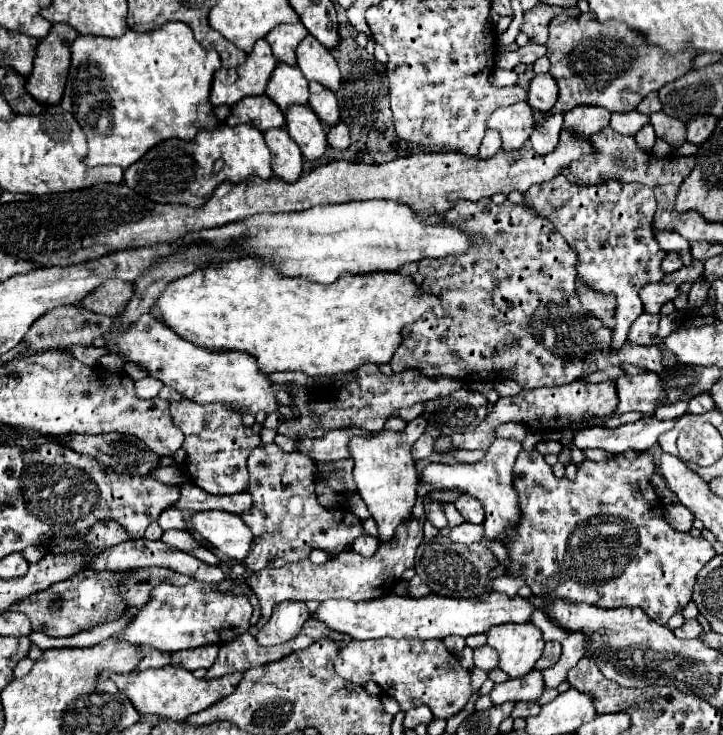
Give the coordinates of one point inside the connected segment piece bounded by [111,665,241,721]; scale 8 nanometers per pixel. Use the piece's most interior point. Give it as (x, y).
(173, 692)

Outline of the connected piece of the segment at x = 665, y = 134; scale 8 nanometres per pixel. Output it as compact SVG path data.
M651 113L649 115L649 121L651 125L655 127L655 133L659 139L663 139L665 143L677 147L685 141L685 123L683 121L677 121L665 113Z

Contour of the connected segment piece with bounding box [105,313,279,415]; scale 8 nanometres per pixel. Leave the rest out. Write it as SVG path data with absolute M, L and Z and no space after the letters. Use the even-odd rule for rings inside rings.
M123 313L113 315L111 317L111 327L105 335L105 349L111 353L117 353L119 357L123 357L125 361L131 361L135 365L139 365L141 369L145 369L151 377L159 379L161 383L173 387L175 391L179 391L185 399L191 399L199 405L209 405L209 403L221 403L231 407L233 411L239 413L277 413L279 405L275 399L275 389L273 389L273 381L269 379L267 373L263 373L257 365L255 357L249 357L247 353L241 351L219 351L219 349L203 349L191 341L187 341L185 337L177 335L173 329L169 329L163 321L155 319L151 313L145 313L137 319L137 323L131 323L129 329L123 327Z

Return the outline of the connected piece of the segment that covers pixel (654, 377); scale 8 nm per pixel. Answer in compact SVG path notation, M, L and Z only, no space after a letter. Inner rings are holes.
M657 373L621 375L615 379L615 383L619 395L619 407L615 413L653 413L653 409L665 399L665 393L661 393L661 379Z

